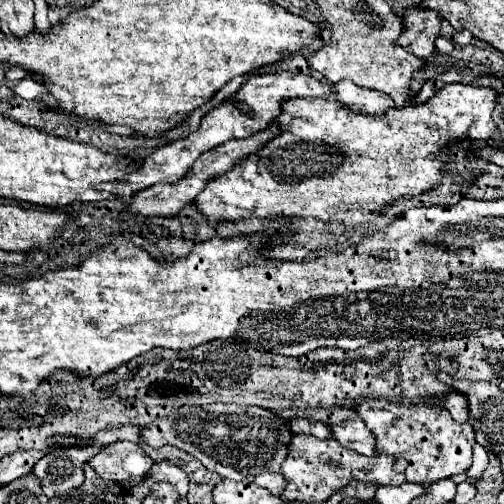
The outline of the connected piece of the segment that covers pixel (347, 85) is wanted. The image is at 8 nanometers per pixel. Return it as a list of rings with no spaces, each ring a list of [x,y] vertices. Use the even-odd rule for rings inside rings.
[[[348,79],[334,83],[332,95],[338,103],[364,115],[382,115],[388,107],[392,107],[392,99],[388,99],[388,95],[350,83]]]

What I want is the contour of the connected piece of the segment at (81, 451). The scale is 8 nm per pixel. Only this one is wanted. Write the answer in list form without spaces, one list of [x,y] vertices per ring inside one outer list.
[[[98,445],[70,447],[42,457],[32,473],[40,479],[44,495],[66,495],[70,489],[80,487],[84,483],[82,467],[98,453],[98,449]]]

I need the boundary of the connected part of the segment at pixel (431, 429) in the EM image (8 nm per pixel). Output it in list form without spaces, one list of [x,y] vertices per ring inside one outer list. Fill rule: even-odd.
[[[366,399],[358,409],[358,415],[366,427],[376,435],[376,447],[386,455],[402,455],[408,461],[406,481],[408,483],[434,483],[448,479],[456,473],[464,473],[472,465],[474,429],[452,419],[444,407],[416,405],[402,407],[386,399]]]

